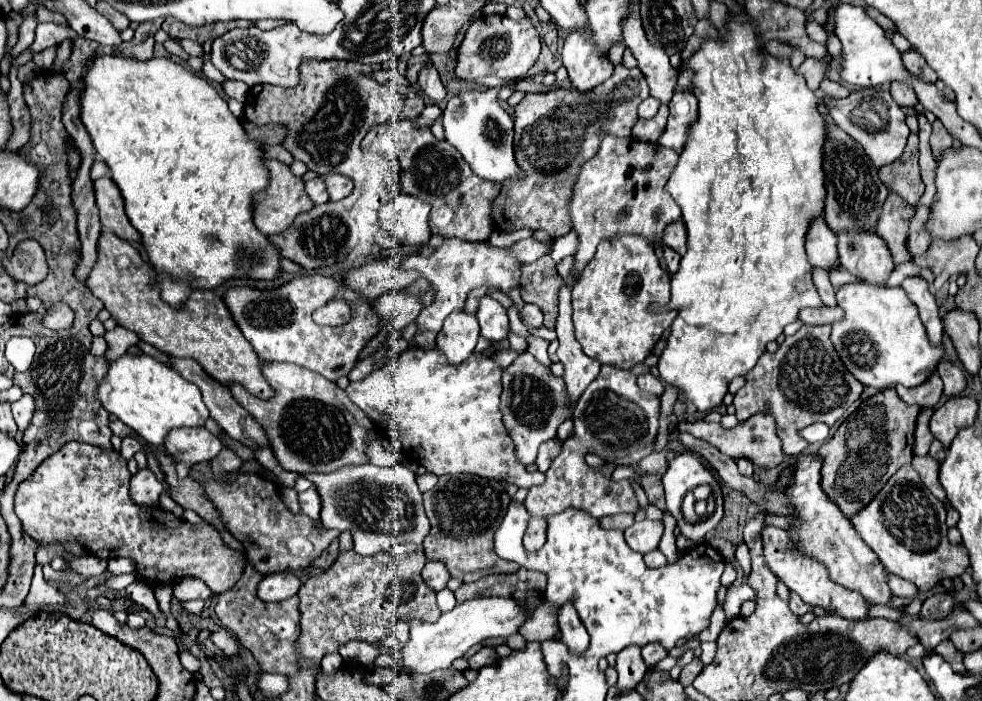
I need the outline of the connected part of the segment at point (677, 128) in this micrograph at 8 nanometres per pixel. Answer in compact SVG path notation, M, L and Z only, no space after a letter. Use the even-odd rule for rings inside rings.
M678 91L674 93L668 105L670 105L668 123L656 143L680 153L690 135L690 127L698 119L698 99L692 93Z

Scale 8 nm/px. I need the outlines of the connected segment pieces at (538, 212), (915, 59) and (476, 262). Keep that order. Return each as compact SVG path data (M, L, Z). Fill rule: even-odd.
M616 65L612 77L590 93L556 89L548 93L526 95L514 107L514 151L518 165L524 171L524 179L520 183L502 185L498 201L494 201L496 227L502 231L514 231L522 227L528 227L532 231L544 229L552 239L566 235L570 231L570 217L566 213L566 205L570 199L570 185L574 181L574 173L580 169L582 161L588 161L598 151L598 139L602 139L602 133L630 137L634 121L638 119L636 109L648 95L650 89L646 85L644 73L638 67L628 69L624 65Z
M910 49L910 51L902 53L902 59L904 59L904 65L906 65L906 69L908 69L910 73L914 73L914 75L918 75L918 77L924 77L924 81L932 81L932 83L936 81L934 71L924 63L924 57L922 57L918 51Z
M444 237L442 245L434 249L432 255L424 257L420 253L410 253L404 257L398 257L406 271L420 273L420 277L424 277L434 291L432 305L424 307L414 319L416 333L424 333L424 331L438 333L442 329L444 317L448 317L452 311L464 309L468 293L474 291L476 287L498 287L504 295L510 295L516 287L520 287L522 267L550 253L550 249L552 245L536 241L532 237L522 239L510 247L494 247L488 241L464 241L458 237Z

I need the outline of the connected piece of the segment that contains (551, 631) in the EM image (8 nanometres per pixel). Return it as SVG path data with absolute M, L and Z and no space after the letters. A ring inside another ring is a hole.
M542 599L542 609L534 611L534 615L528 617L528 621L524 621L524 625L520 627L520 635L526 641L546 641L556 637L558 627L554 625L554 617L550 617L550 609L554 605L550 605L546 599Z

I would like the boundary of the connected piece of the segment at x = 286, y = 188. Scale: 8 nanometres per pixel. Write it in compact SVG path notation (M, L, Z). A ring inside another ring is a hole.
M266 159L264 167L270 173L270 183L264 191L254 193L254 225L260 233L264 235L276 235L282 233L298 213L310 211L314 207L314 203L310 201L310 197L306 197L304 191L304 181L300 177L296 177L288 165L276 161L276 159Z

